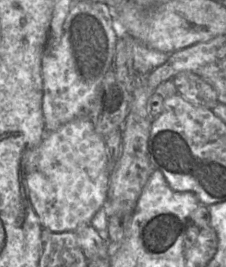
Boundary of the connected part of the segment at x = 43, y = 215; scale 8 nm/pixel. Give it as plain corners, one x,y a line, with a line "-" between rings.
88,116
76,118
64,124
56,131
46,133
41,143
29,152
25,164
24,178
29,200
43,229
49,230
53,233
75,232
79,227
90,225
93,217
105,205
108,198
110,173
108,168
108,155
105,139
96,132
94,124

